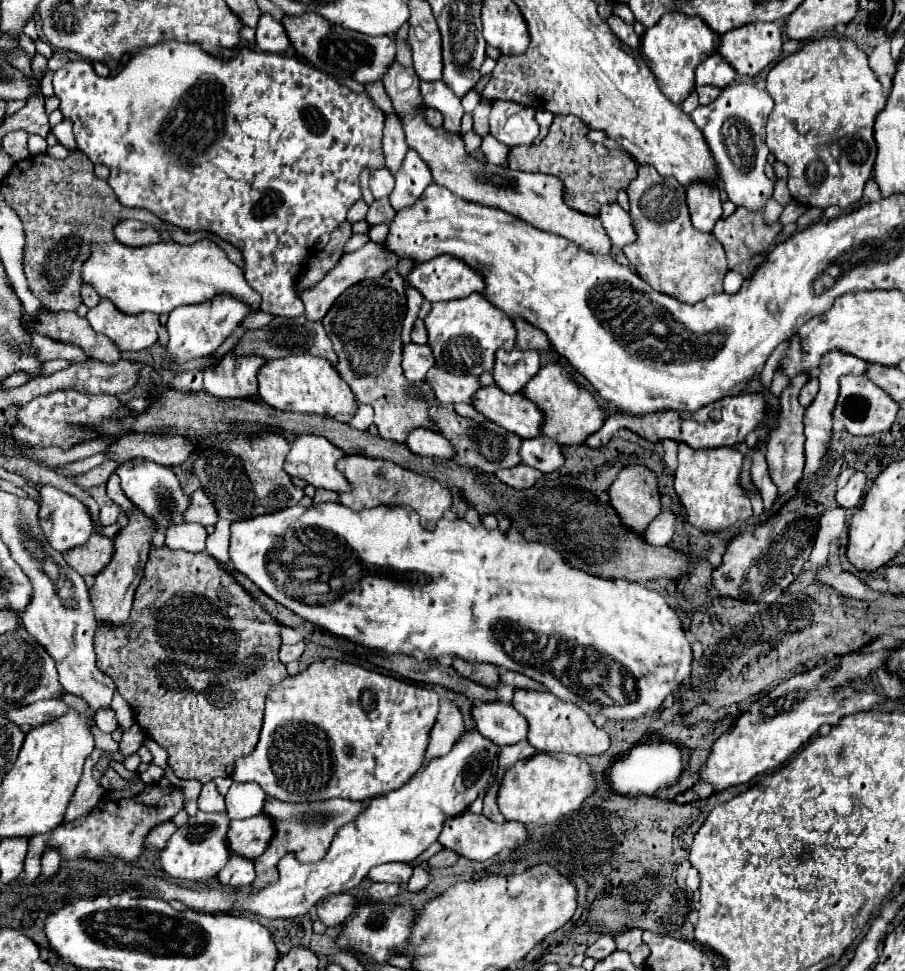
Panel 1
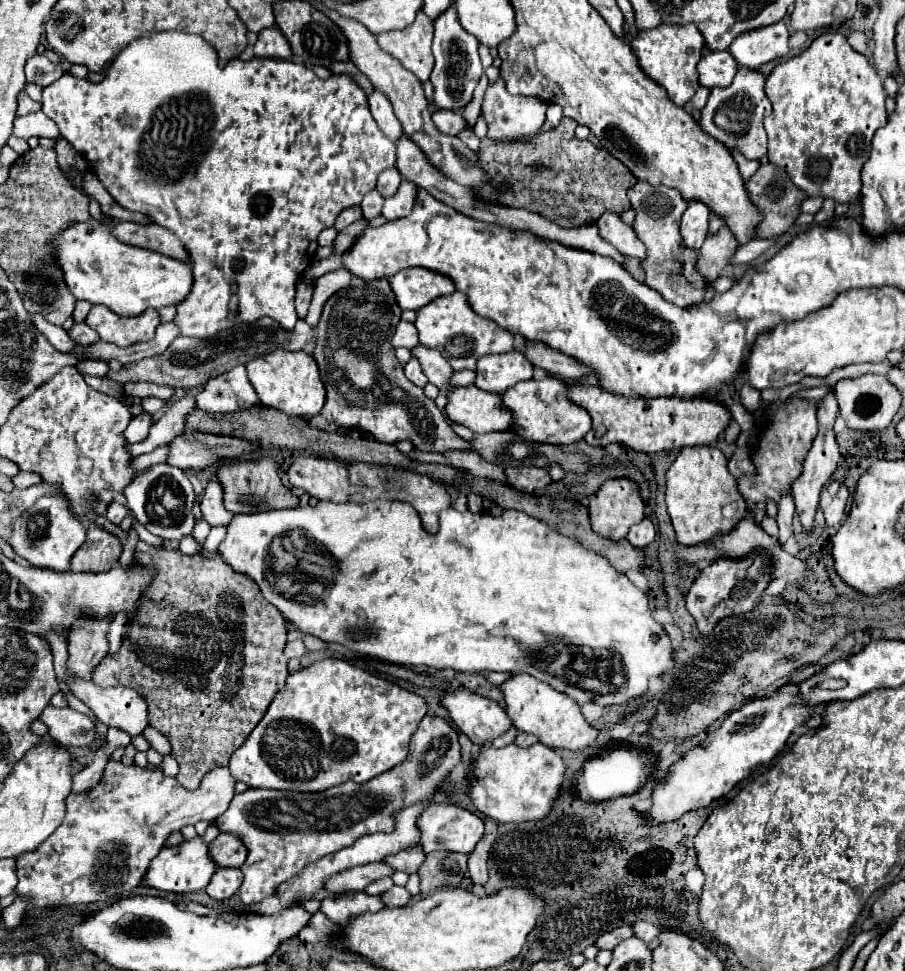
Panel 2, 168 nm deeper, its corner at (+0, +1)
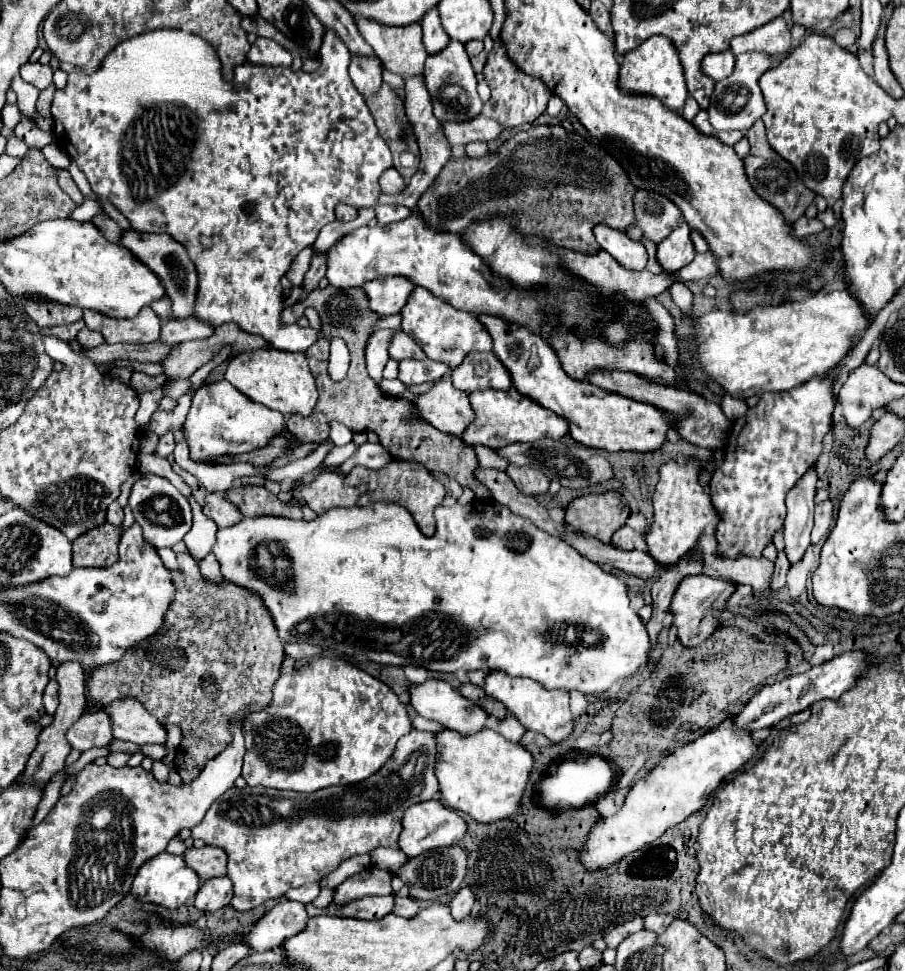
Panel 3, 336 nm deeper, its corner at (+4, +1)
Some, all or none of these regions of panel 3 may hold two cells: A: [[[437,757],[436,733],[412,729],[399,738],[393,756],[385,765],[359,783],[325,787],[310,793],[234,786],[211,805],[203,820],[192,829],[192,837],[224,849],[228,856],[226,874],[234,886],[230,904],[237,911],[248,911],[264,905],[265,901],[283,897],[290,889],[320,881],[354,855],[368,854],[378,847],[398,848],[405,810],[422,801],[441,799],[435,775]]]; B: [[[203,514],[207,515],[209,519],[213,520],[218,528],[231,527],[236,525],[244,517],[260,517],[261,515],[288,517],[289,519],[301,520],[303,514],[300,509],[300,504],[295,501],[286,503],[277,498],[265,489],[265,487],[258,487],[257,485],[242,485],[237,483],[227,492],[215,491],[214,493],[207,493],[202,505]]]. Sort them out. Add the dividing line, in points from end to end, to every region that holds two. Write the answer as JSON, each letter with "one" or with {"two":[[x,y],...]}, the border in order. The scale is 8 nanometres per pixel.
{"A":"one","B":{"two":[[225,492],[224,496],[243,517]]}}

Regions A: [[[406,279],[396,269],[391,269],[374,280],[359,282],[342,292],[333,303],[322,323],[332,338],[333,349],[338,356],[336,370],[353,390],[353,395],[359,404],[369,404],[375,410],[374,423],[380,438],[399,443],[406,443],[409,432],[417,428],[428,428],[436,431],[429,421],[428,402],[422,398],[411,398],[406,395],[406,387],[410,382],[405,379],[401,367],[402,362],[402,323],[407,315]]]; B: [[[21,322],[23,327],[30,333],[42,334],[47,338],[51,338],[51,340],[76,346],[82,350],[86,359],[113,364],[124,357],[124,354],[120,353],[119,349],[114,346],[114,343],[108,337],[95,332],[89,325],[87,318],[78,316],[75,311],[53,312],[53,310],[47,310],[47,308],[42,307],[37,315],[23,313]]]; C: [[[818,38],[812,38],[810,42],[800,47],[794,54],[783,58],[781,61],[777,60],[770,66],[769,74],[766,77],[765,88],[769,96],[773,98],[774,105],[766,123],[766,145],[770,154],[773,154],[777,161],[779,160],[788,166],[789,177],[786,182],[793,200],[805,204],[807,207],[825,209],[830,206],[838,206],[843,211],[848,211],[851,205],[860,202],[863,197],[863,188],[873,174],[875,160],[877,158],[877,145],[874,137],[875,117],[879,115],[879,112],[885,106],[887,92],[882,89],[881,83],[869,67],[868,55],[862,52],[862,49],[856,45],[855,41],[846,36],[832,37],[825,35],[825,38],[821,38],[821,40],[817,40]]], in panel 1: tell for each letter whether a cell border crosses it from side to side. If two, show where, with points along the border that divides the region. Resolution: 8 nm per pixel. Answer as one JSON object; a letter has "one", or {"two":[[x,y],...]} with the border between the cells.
{"A":"one","B":"one","C":"one"}

